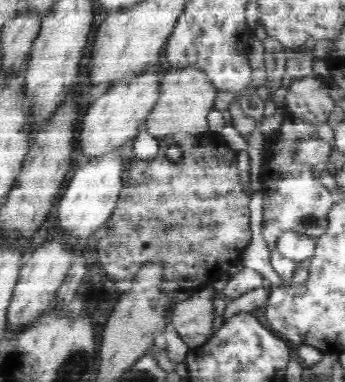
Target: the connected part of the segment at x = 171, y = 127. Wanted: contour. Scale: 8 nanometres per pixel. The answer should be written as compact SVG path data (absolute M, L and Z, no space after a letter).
M188 65L182 69L165 68L161 77L161 94L144 121L144 128L149 134L159 138L176 132L191 132L195 135L207 132L207 116L218 96L218 89L210 75L198 66Z

